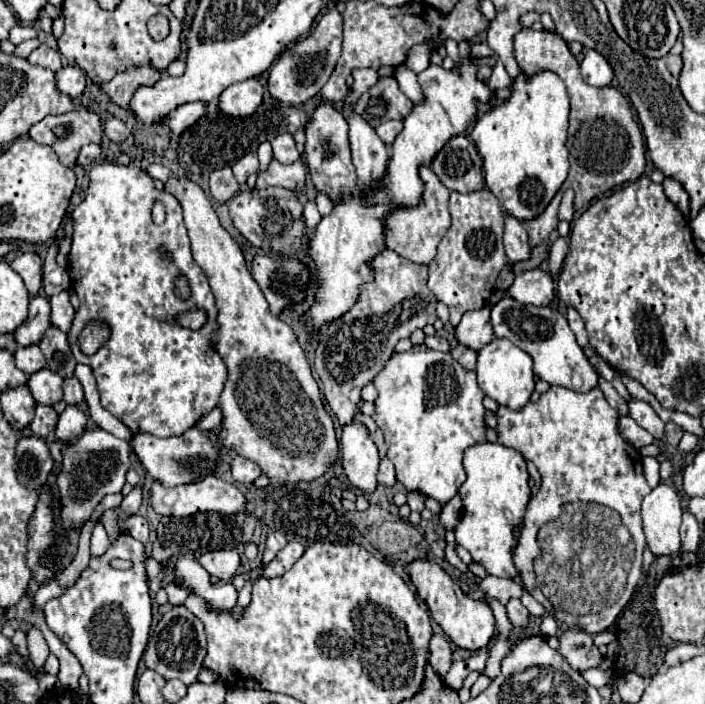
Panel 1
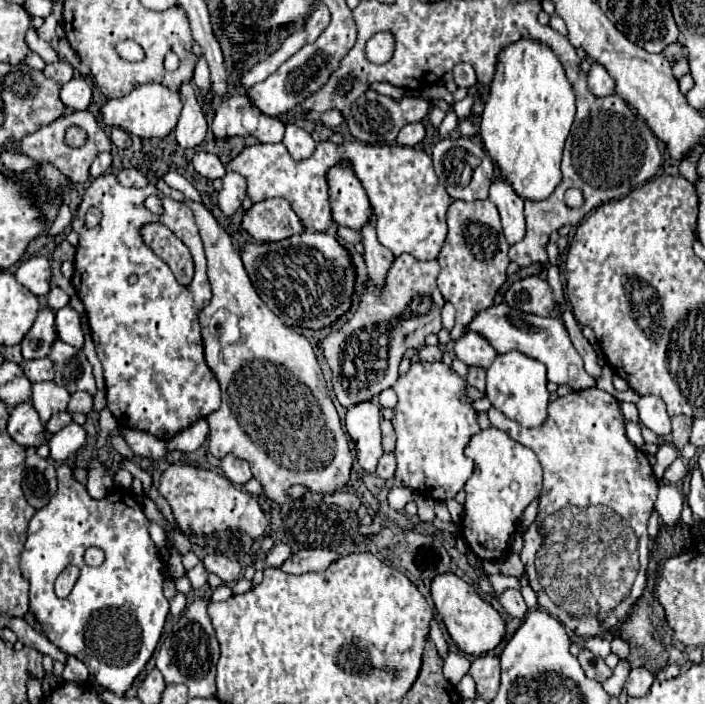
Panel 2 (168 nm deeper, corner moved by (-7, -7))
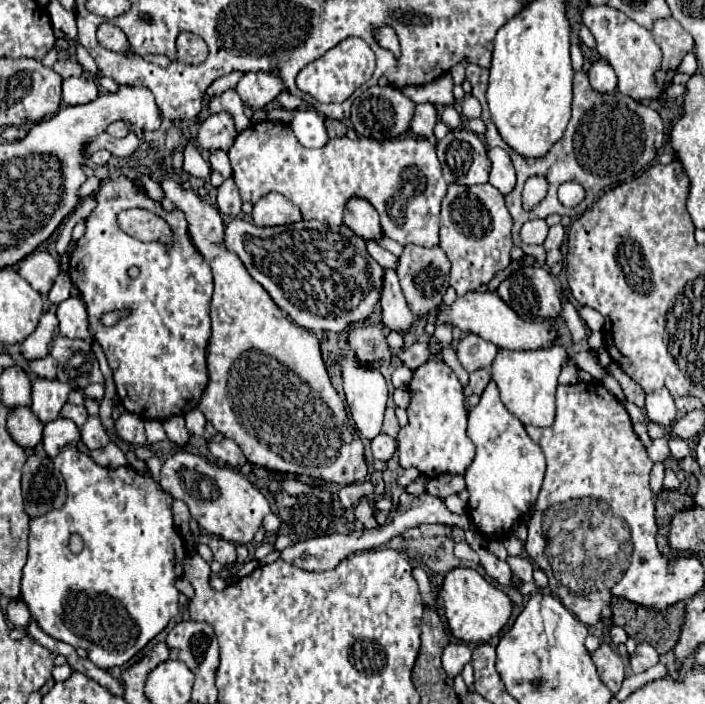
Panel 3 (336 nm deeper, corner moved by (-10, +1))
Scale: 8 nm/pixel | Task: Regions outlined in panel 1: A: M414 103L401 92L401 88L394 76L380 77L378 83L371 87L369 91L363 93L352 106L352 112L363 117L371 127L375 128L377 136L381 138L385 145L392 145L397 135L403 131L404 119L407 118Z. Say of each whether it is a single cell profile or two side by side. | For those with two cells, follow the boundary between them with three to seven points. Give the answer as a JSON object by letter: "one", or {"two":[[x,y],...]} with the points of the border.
{"A":{"two":[[403,120],[385,120],[375,128]]}}

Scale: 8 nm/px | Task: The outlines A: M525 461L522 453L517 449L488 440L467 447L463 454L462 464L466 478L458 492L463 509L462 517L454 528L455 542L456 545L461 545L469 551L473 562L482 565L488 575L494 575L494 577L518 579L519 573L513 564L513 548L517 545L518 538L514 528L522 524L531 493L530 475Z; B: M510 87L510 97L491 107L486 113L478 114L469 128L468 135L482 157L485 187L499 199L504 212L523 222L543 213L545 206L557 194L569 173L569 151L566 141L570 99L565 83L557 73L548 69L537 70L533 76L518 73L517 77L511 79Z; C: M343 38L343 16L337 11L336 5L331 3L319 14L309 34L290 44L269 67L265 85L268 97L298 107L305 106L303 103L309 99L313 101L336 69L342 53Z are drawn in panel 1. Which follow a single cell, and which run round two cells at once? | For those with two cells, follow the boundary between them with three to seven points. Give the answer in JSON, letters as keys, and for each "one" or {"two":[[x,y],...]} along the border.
{"A":"one","B":"one","C":"one"}

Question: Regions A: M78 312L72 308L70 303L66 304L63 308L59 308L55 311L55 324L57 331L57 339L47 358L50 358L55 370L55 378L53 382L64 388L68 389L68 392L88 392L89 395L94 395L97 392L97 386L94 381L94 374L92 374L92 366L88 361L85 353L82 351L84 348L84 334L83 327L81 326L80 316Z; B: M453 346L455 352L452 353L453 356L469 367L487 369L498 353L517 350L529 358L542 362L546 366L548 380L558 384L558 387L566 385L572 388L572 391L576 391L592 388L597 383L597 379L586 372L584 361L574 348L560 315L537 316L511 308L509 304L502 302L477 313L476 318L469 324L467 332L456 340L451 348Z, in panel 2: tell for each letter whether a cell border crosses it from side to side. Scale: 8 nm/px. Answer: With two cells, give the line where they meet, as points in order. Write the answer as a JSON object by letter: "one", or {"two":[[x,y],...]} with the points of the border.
{"A":{"two":[[57,338],[59,337],[81,350]]},"B":{"two":[[467,330],[477,331],[498,352]]}}

